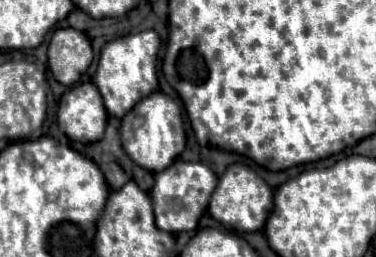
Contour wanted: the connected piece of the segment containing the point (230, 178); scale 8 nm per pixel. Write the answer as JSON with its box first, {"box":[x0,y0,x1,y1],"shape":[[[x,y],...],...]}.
{"box":[209,164,273,232],"shape":[[[231,164],[227,172],[221,176],[211,202],[209,212],[211,216],[221,222],[227,228],[233,228],[237,232],[259,232],[265,226],[265,220],[269,216],[269,208],[273,208],[273,190],[267,186],[267,182],[249,166],[245,164]]]}

